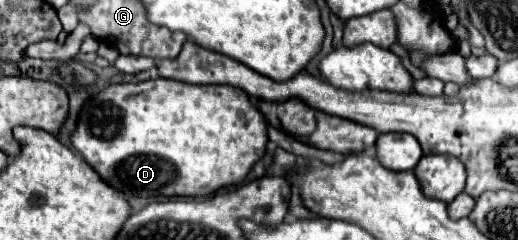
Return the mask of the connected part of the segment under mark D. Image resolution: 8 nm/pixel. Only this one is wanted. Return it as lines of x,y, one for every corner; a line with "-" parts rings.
158,78
138,84
112,84
100,90
82,108
72,144
110,186
126,196
208,196
218,188
240,184
248,176
266,152
268,126
262,112
240,88

